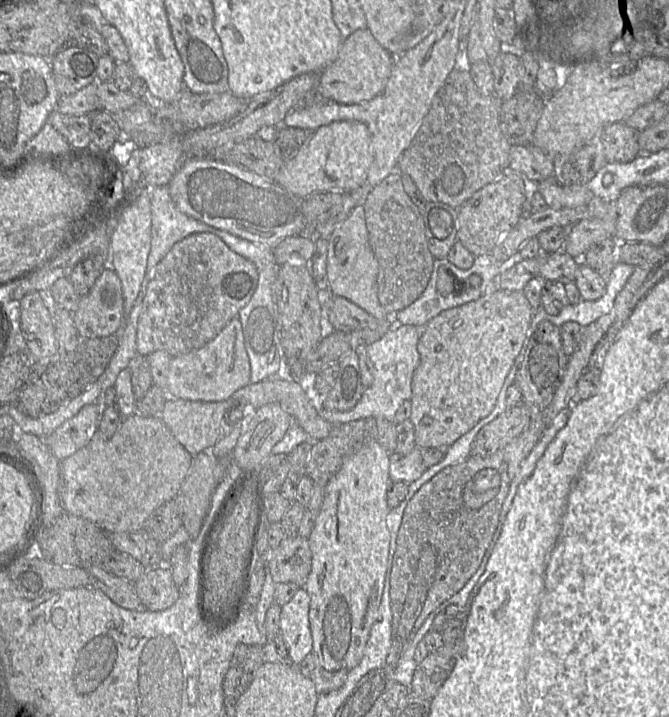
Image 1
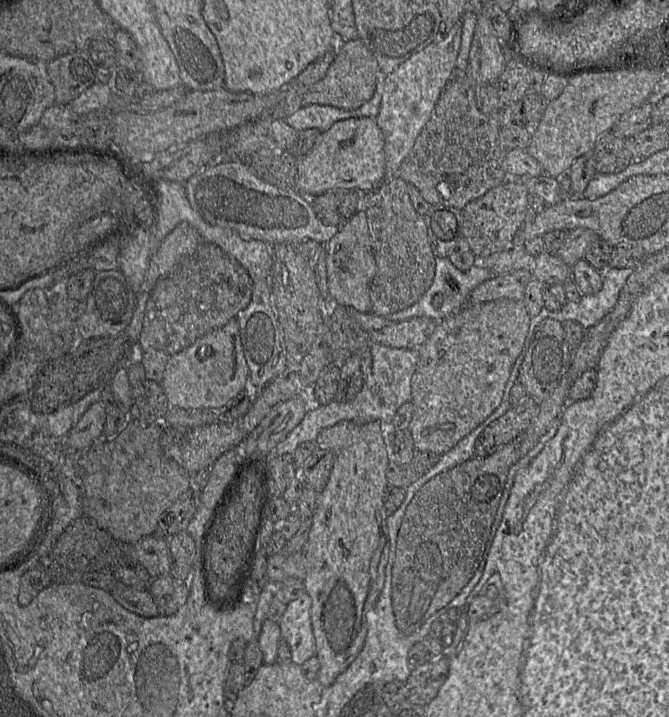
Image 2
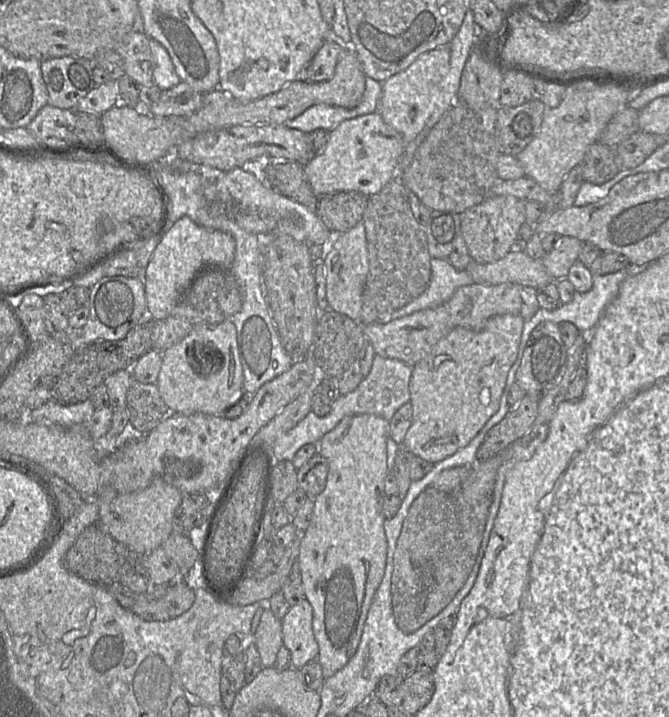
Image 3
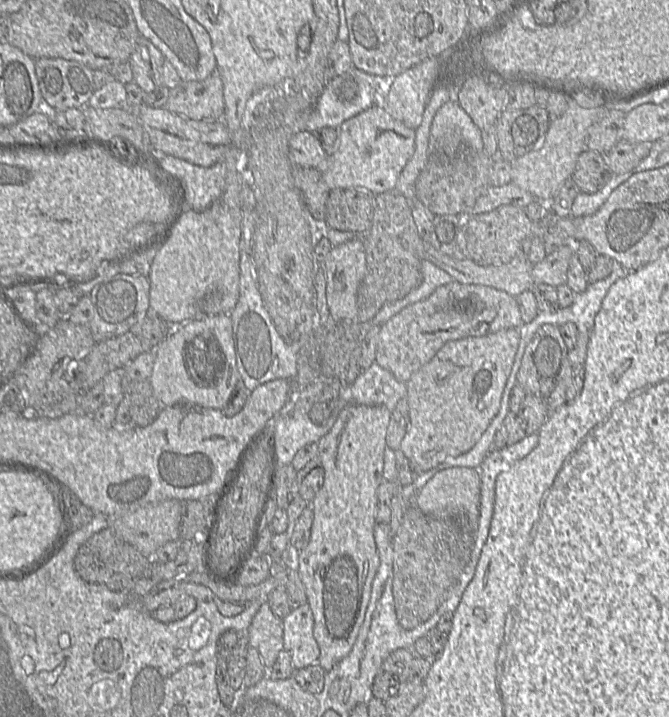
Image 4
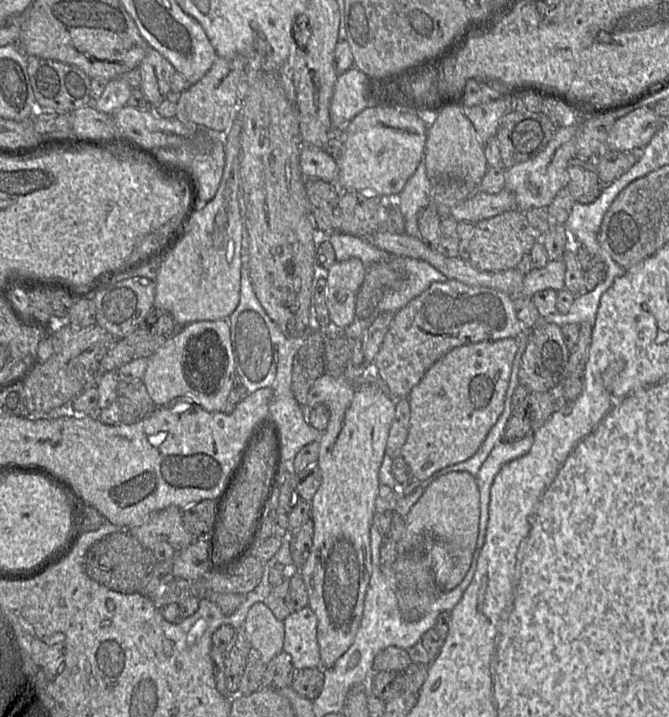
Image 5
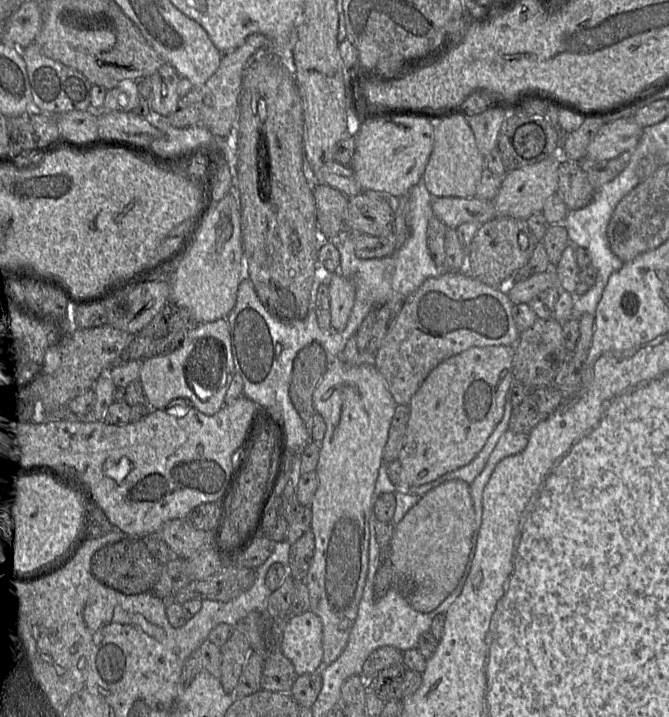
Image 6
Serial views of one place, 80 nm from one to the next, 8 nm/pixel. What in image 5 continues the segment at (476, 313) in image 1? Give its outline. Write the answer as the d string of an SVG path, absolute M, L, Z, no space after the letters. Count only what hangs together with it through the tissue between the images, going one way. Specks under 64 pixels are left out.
M516 338L482 341L453 348L436 361L408 395L410 423L400 455L410 467L414 479L425 480L435 472L471 458L485 440L504 409L512 363L518 349Z

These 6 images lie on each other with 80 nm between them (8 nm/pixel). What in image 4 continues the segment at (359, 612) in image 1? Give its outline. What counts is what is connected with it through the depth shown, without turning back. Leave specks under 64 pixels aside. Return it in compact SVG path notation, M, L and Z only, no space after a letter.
M350 404L345 406L339 413L337 420L328 433L318 441L318 457L324 469L324 481L315 495L310 506L313 509L313 522L310 531L308 545L297 555L298 572L305 587L307 603L314 617L313 635L320 650L319 665L325 672L345 658L353 648L360 628L365 618L365 613L371 596L372 582L380 565L380 559L374 539L374 526L376 524L376 509L379 503L377 490L383 479L384 451L386 447L386 432L390 422L391 412L384 406L366 406Z

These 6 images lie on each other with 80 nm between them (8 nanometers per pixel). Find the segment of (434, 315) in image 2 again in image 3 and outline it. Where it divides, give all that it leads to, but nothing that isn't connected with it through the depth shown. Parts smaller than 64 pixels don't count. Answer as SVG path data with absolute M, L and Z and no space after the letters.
M430 259L431 276L425 291L405 306L380 315L376 322L387 323L414 312L434 308L447 301L461 286L474 283L466 270L457 270L448 259Z

